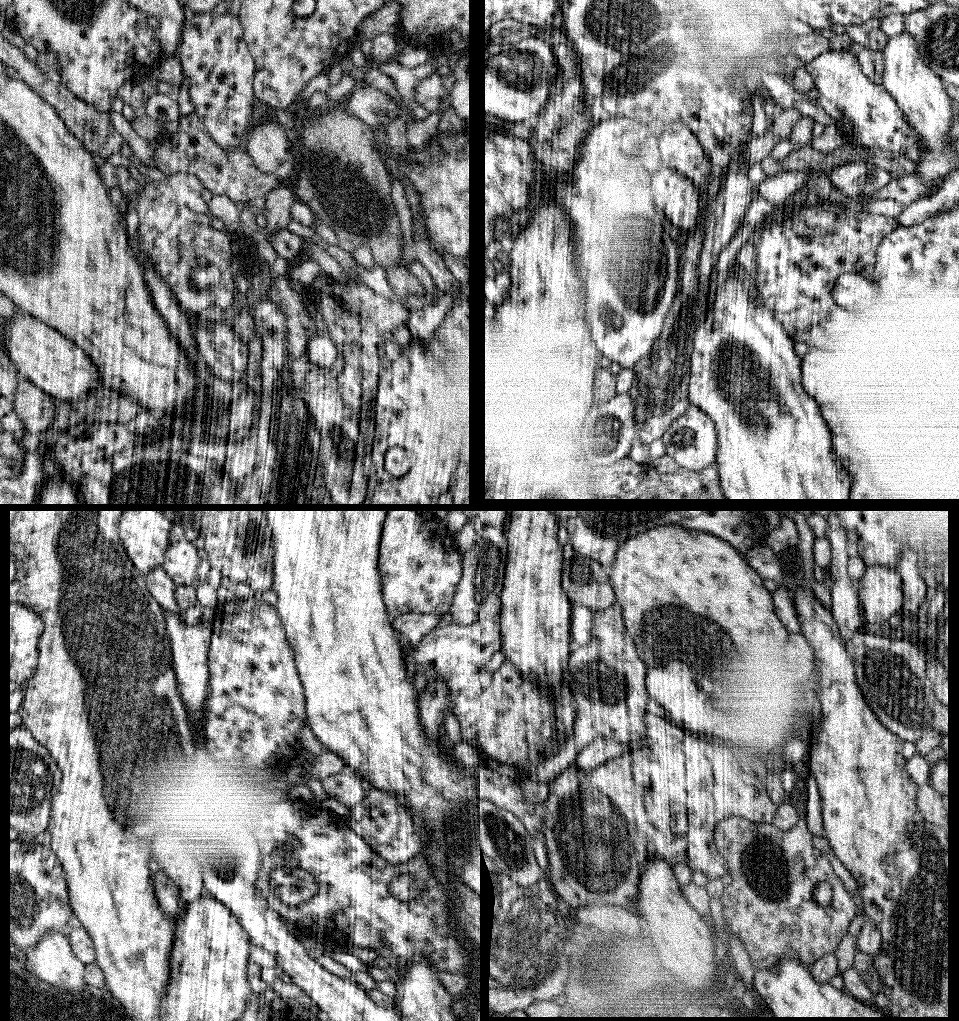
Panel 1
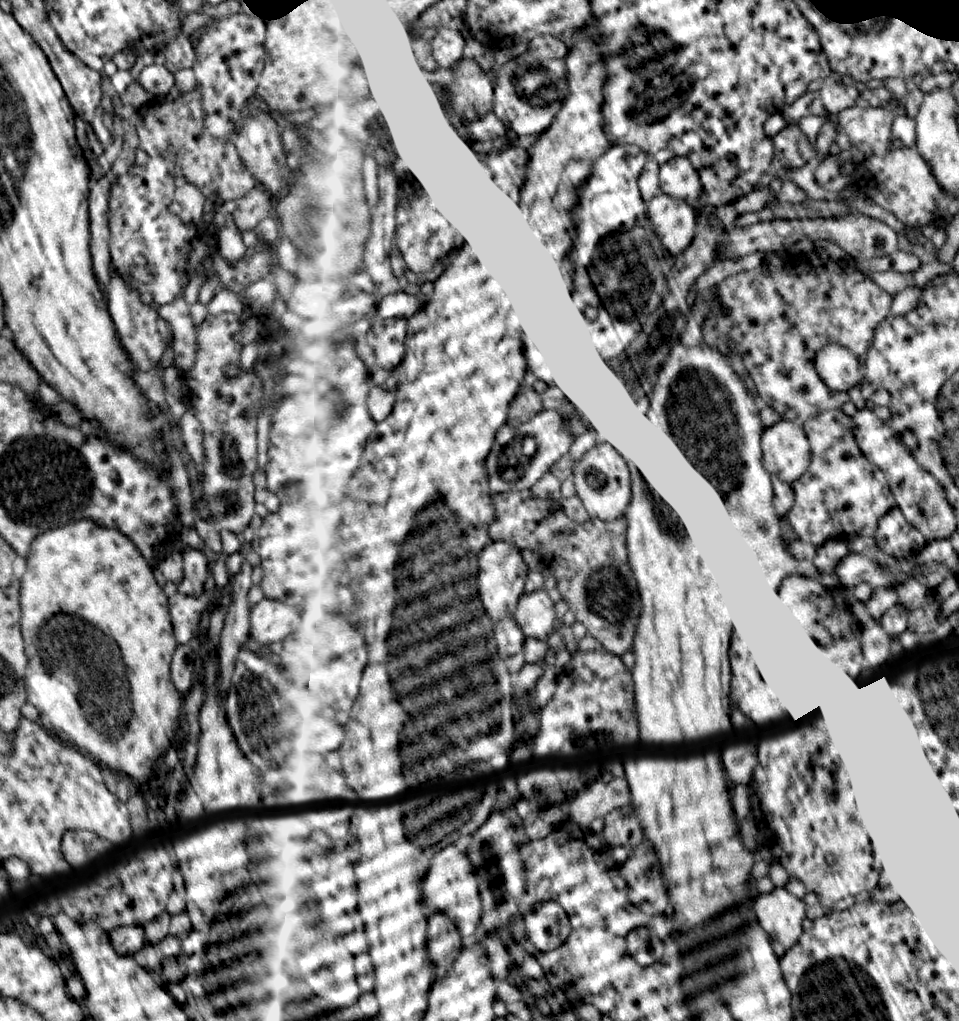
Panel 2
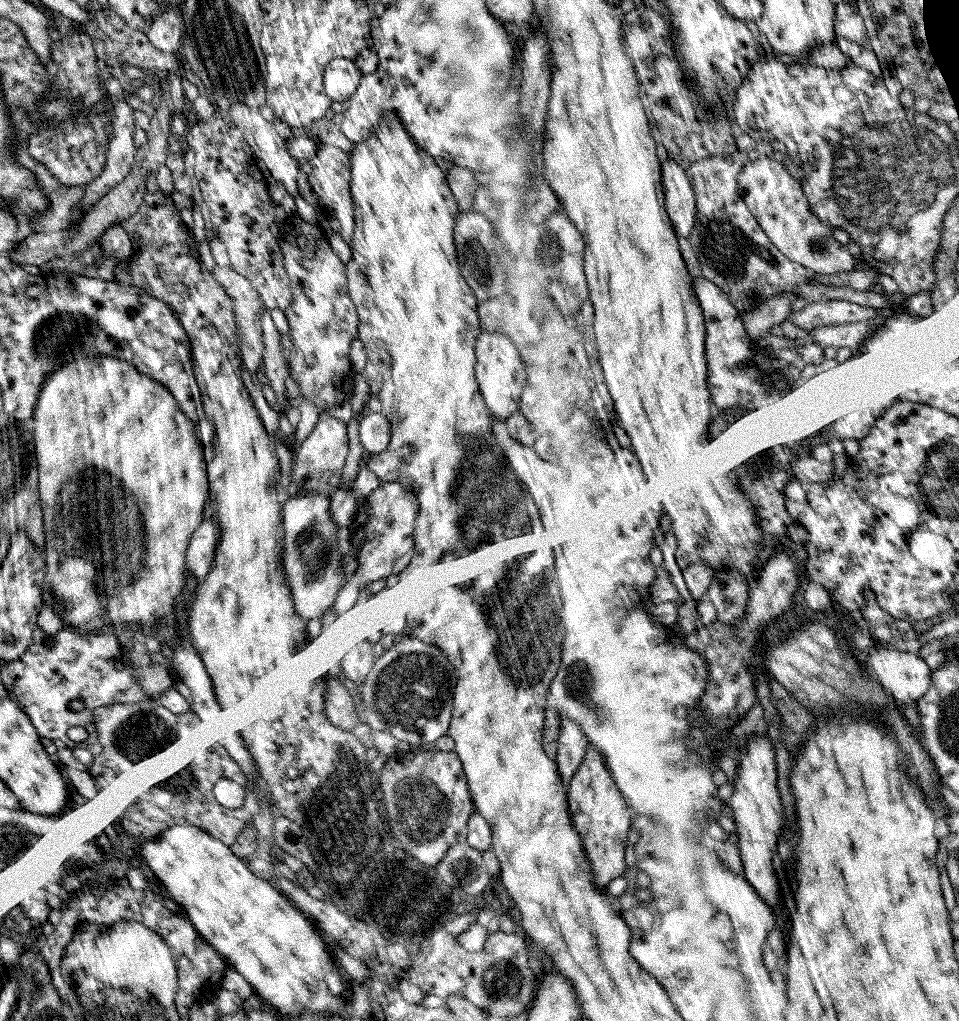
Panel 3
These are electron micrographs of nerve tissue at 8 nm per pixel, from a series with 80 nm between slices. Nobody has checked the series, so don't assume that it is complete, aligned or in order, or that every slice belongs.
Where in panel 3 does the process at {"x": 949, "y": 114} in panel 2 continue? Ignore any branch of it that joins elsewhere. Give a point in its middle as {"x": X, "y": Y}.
{"x": 800, "y": 10}

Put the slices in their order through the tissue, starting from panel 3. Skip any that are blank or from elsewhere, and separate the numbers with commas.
3, 1, 2

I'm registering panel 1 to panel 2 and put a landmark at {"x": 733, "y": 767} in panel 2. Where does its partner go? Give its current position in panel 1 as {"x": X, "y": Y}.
{"x": 441, "y": 711}

